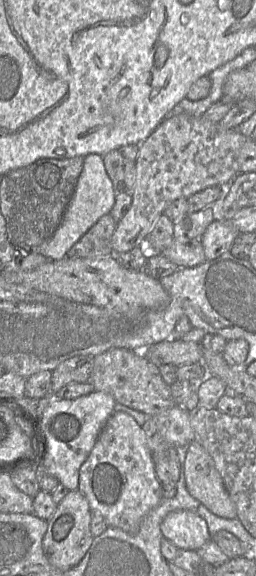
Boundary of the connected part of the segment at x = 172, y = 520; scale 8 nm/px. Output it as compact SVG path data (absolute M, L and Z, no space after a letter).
M178 510L166 515L161 523L163 537L175 546L197 551L212 540L206 521L197 512Z

